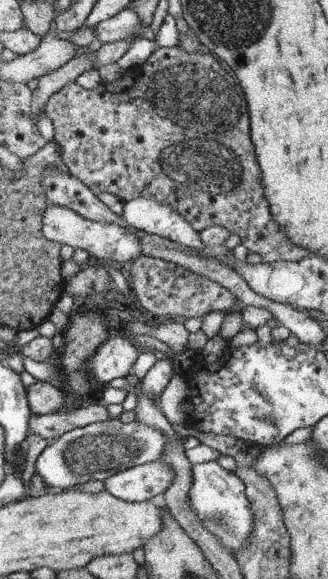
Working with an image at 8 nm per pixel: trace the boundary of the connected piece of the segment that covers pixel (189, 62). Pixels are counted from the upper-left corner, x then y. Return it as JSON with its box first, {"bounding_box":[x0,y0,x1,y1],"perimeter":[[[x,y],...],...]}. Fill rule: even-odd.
{"bounding_box":[43,46,310,262],"perimeter":[[[177,46],[158,48],[149,55],[144,63],[133,66],[131,72],[123,72],[123,75],[120,75],[115,81],[100,81],[97,87],[90,90],[81,88],[74,81],[65,84],[61,89],[49,96],[43,108],[46,116],[51,119],[53,124],[54,136],[52,140],[57,145],[57,151],[59,152],[59,165],[67,174],[79,179],[95,195],[105,191],[115,195],[122,203],[138,197],[153,198],[162,204],[167,204],[180,216],[183,216],[183,219],[186,219],[186,222],[197,233],[206,227],[218,225],[227,229],[230,234],[238,235],[240,244],[249,251],[259,254],[261,262],[276,262],[277,260],[296,262],[310,254],[307,250],[294,246],[267,213],[267,203],[263,197],[263,188],[260,182],[260,169],[255,161],[255,155],[253,155],[253,145],[251,145],[249,129],[247,129],[248,109],[244,93],[237,78],[231,75],[229,71],[223,70],[223,67],[221,67],[219,61],[215,59],[212,53],[204,50],[187,53],[183,51],[183,48],[178,48]]]}

